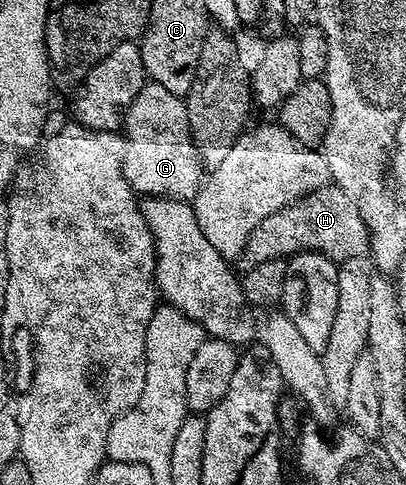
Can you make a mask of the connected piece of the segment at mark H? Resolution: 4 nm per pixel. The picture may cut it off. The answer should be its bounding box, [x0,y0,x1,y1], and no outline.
[237,183,363,273]

